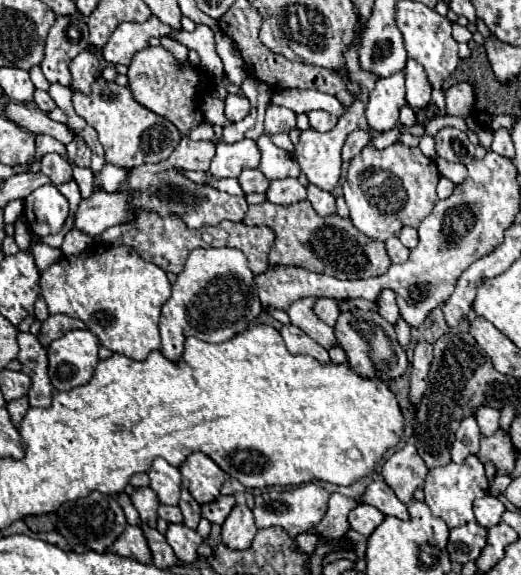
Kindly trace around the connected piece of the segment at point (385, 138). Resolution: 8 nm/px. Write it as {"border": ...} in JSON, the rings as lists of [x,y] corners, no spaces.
{"border":[[[394,127],[394,129],[390,129],[390,131],[384,131],[384,133],[380,133],[378,137],[374,137],[374,139],[370,141],[370,147],[384,149],[384,147],[388,147],[388,145],[396,143],[400,135],[402,135],[402,129],[400,129],[400,127]]]}

